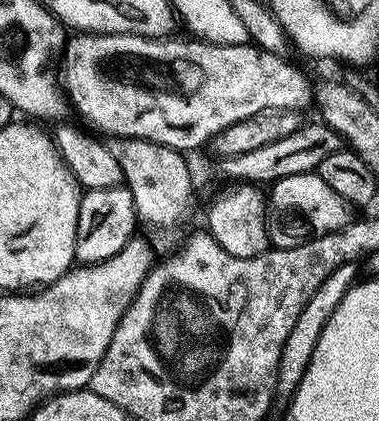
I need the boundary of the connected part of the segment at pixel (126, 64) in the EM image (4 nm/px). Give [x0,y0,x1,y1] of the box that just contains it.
[63,34,311,150]

